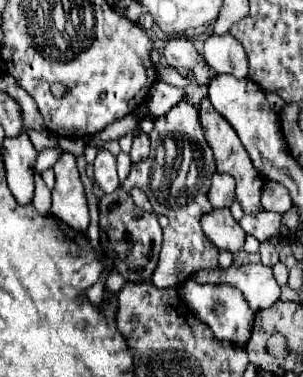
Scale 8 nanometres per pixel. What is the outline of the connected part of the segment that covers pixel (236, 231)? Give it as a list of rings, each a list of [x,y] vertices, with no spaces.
[[[213,209],[207,215],[203,215],[201,219],[201,227],[205,231],[205,235],[219,247],[219,249],[227,249],[231,253],[243,249],[243,241],[245,241],[245,231],[241,229],[241,225],[231,217],[229,209]]]

